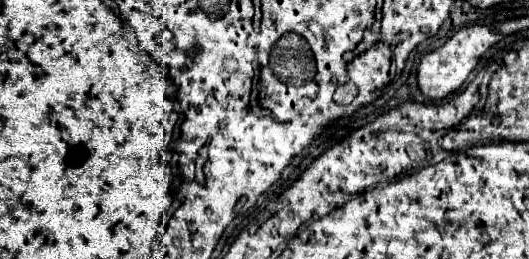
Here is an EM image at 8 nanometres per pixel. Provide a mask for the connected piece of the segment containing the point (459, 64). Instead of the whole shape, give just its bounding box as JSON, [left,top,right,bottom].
[418,24,504,100]

